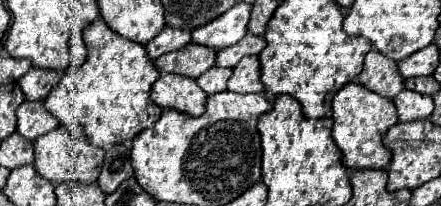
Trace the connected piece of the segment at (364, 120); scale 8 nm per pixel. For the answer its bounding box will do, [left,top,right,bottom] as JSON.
[331,83,399,169]

